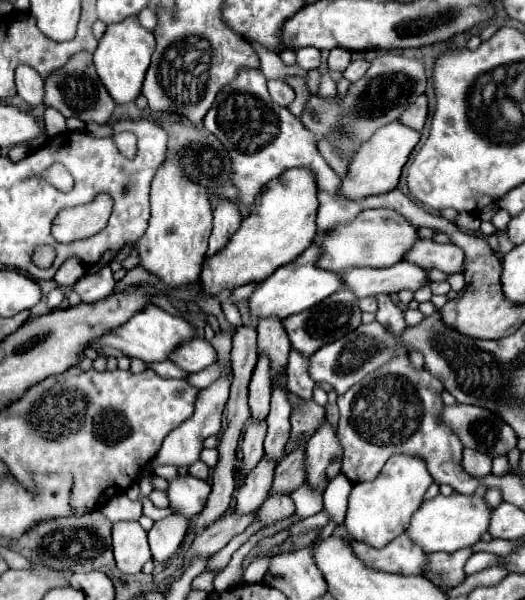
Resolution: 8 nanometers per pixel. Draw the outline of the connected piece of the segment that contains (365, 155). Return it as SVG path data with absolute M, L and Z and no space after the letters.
M392 121L392 125L380 127L364 145L360 145L356 155L352 157L350 171L342 181L342 193L348 199L358 201L358 199L364 199L376 193L392 191L398 185L402 167L408 161L408 155L412 153L418 141L420 141L420 133L414 129L408 129L400 121Z

